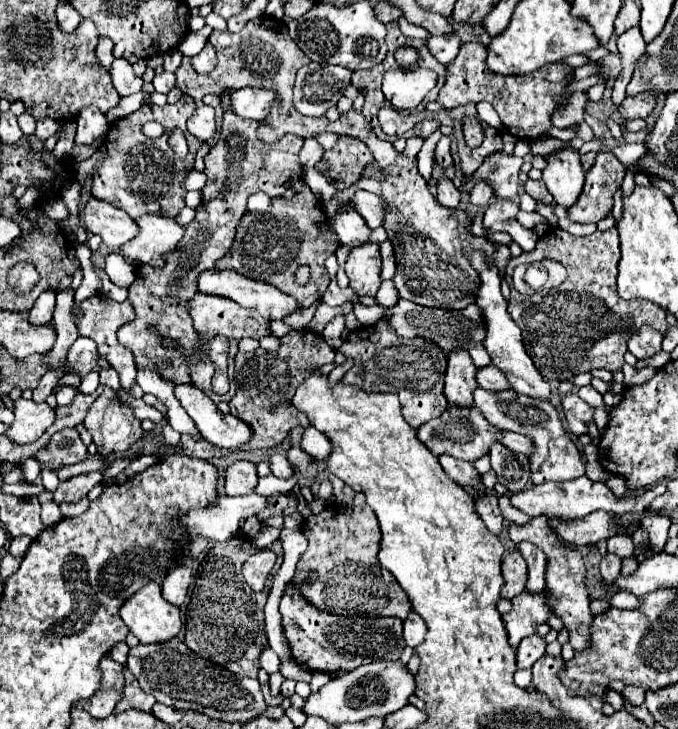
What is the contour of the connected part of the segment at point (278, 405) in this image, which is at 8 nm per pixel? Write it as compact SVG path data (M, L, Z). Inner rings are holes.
M311 330L289 332L281 338L279 350L257 348L255 352L239 352L235 356L237 394L229 402L231 414L245 420L255 430L251 442L243 450L275 448L283 444L293 426L309 426L307 416L295 410L291 398L313 368L321 368L325 362L333 362L333 358L335 350L323 340L321 334Z

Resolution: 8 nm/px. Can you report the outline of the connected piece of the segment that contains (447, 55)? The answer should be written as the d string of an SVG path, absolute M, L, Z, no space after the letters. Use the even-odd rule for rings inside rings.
M431 36L427 40L427 46L431 54L441 64L451 64L455 60L455 54L459 54L459 38L457 36Z

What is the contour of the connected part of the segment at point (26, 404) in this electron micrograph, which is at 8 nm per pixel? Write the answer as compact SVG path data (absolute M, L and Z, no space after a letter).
M15 400L15 422L7 428L7 436L17 444L31 444L45 434L49 426L55 424L55 410L43 402Z

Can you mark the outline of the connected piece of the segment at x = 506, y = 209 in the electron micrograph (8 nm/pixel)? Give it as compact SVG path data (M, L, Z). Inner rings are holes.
M495 200L487 210L483 218L483 228L489 228L495 222L513 222L517 220L519 204L513 200Z

